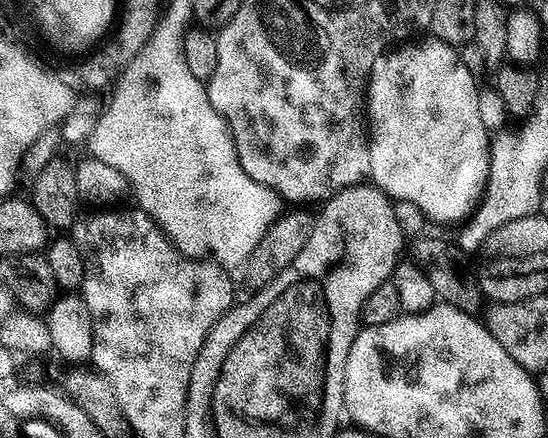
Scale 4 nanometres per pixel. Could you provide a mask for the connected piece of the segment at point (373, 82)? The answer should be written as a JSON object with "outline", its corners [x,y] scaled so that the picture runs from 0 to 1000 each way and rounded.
{"outline":[[[781,84],[776,98],[759,96],[766,94],[752,94],[703,116],[686,132],[679,169],[672,174],[672,400],[684,425],[706,441],[710,454],[761,473],[781,500],[838,511],[869,479],[869,466],[891,418],[894,306],[883,292],[883,272],[876,265],[870,174],[858,158],[850,158],[834,110],[794,84]]]}

